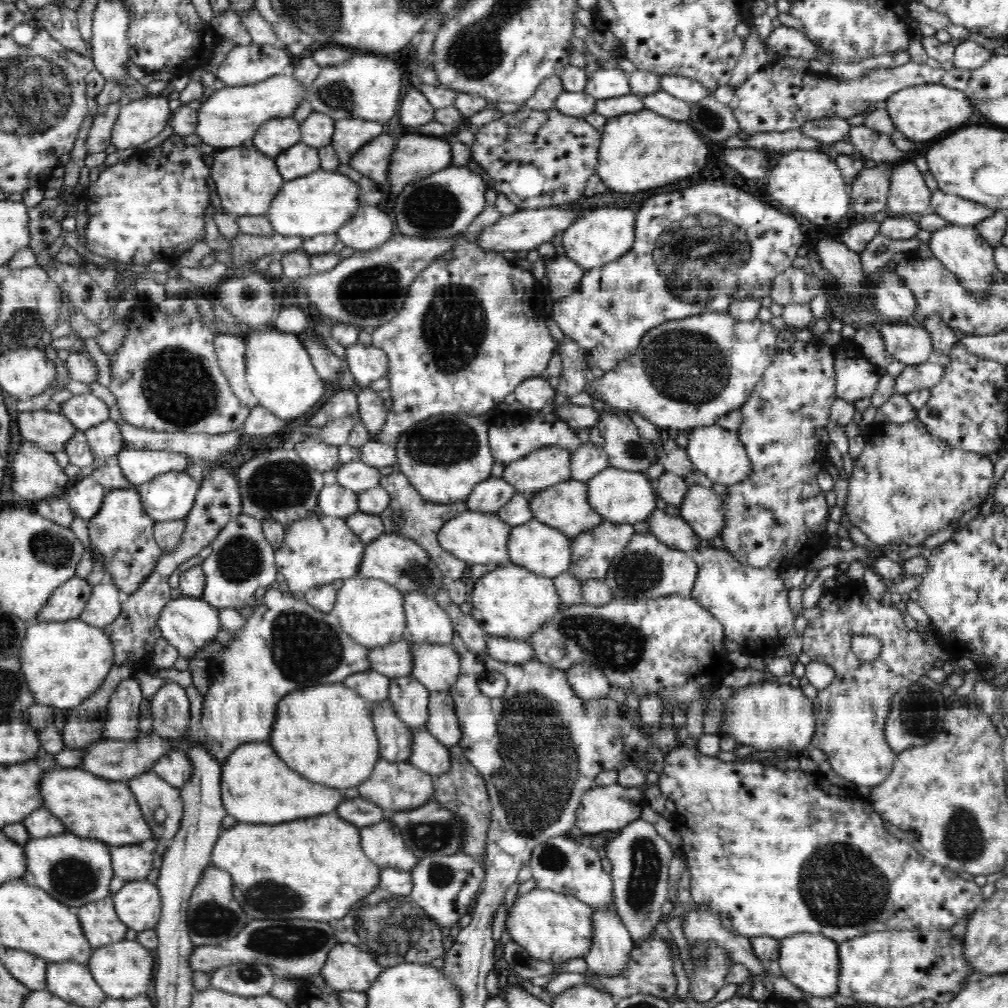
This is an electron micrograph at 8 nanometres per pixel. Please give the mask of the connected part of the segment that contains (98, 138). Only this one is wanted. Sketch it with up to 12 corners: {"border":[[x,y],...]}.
{"border":[[98,106],[84,153],[96,154],[111,144],[120,107]]}

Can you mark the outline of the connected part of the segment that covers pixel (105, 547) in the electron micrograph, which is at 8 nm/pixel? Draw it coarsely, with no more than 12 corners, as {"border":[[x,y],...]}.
{"border":[[136,486],[88,522],[94,560],[124,597],[163,555]]}

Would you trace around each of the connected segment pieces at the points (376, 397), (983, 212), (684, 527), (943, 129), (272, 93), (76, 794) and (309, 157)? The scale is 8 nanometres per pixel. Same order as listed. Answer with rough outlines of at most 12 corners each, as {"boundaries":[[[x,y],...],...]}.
{"boundaries":[[[366,387],[357,395],[363,426],[370,440],[384,428],[383,399]],[[940,190],[932,210],[973,227],[994,214],[989,206]],[[674,511],[644,522],[669,547],[688,552],[701,538]],[[942,84],[884,104],[898,131],[926,142],[962,126],[974,103]],[[291,69],[210,90],[194,133],[241,147],[307,95]],[[76,767],[46,772],[43,806],[110,846],[154,833],[126,782]],[[302,142],[276,156],[284,181],[321,169],[318,149]]]}

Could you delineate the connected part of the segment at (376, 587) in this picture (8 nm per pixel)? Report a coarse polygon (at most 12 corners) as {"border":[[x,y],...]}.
{"border":[[344,580],[333,612],[366,647],[406,637],[404,593]]}

